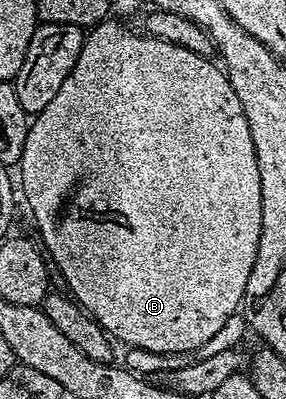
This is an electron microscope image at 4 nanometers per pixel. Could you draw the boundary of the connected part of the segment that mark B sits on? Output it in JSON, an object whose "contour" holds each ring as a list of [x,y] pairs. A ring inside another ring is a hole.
{"contour":[[[112,21],[99,22],[87,31],[78,64],[74,64],[70,76],[66,76],[62,88],[58,88],[54,100],[50,100],[44,111],[31,119],[26,148],[22,148],[18,163],[18,182],[24,185],[22,198],[28,201],[28,210],[40,233],[39,241],[51,265],[60,269],[68,285],[67,293],[109,336],[117,343],[125,342],[136,350],[149,350],[152,354],[198,352],[202,344],[206,344],[206,340],[210,340],[210,336],[214,336],[214,332],[218,332],[218,328],[222,328],[222,324],[241,309],[246,280],[252,278],[254,260],[260,247],[262,184],[250,124],[246,124],[244,109],[227,73],[219,65],[216,67],[212,58],[203,58],[186,48],[149,38],[135,29],[127,30],[122,23]]]}

